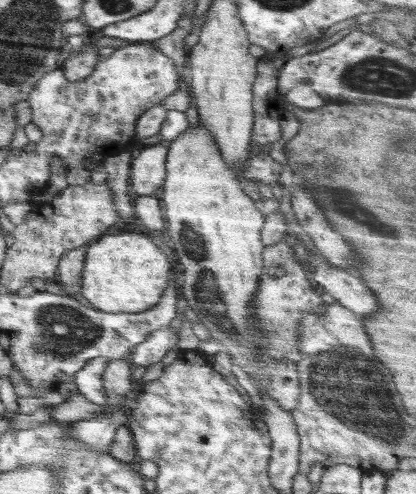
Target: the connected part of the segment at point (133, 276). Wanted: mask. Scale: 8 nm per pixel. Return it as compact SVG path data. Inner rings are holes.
M129 230L123 234L106 234L87 249L80 292L102 312L144 312L159 303L169 275L168 259L145 233Z

